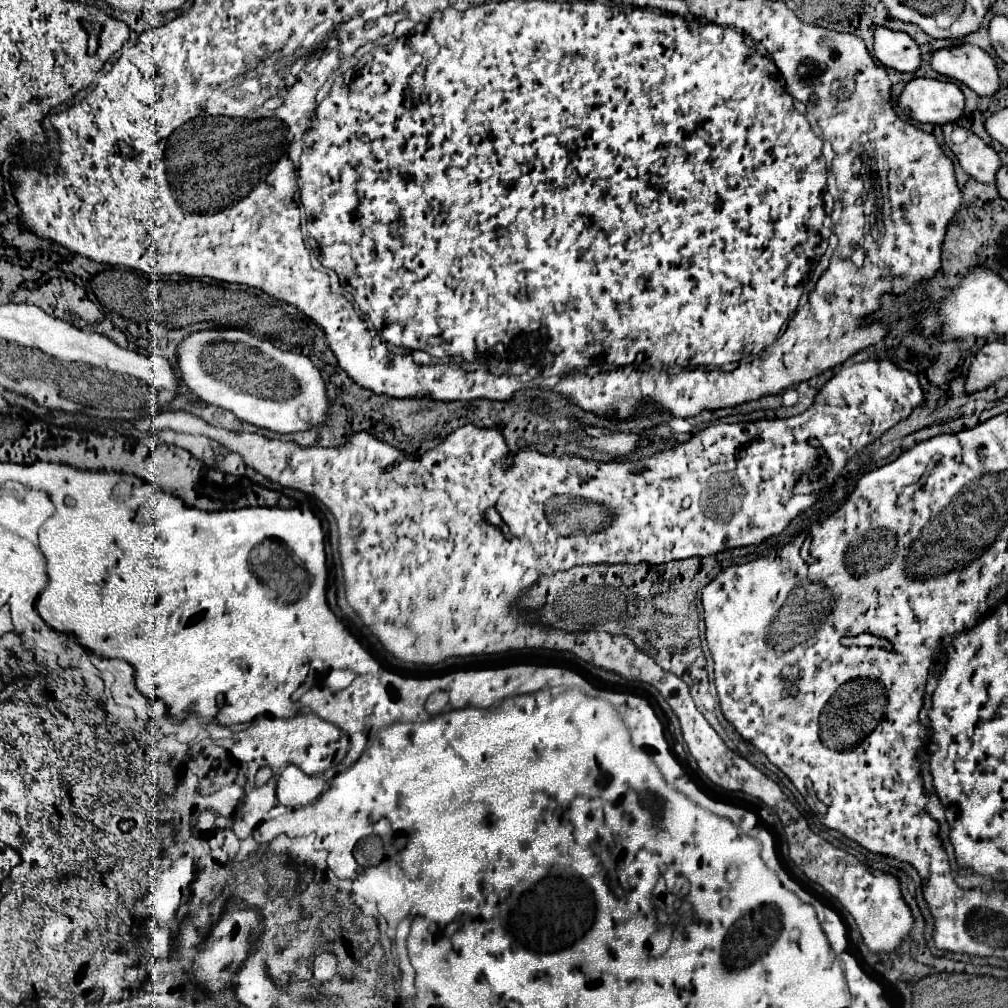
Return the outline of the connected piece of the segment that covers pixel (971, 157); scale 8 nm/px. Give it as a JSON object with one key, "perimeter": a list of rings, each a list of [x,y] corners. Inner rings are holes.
{"perimeter":[[[943,124],[943,138],[945,144],[951,148],[955,158],[959,160],[965,174],[975,178],[977,182],[993,184],[995,182],[995,170],[1001,166],[997,152],[987,146],[979,136],[975,136],[971,130],[967,130],[967,140],[961,144],[951,142],[951,132],[955,130],[955,124]]]}

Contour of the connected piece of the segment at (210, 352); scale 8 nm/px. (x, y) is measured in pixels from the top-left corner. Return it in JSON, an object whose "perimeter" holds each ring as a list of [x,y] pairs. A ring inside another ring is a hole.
{"perimeter":[[[225,328],[225,330],[199,330],[185,336],[177,346],[177,370],[181,374],[183,384],[203,402],[219,406],[223,410],[233,412],[237,418],[269,428],[279,434],[307,430],[325,420],[329,400],[325,396],[325,384],[321,380],[321,372],[313,362],[293,350],[279,350],[269,340],[259,340],[245,330]]]}

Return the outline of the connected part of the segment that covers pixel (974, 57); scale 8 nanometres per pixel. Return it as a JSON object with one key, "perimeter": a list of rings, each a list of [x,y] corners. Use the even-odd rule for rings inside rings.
{"perimeter":[[[957,44],[931,52],[929,66],[939,74],[969,86],[979,96],[991,96],[999,88],[993,58],[971,44]]]}

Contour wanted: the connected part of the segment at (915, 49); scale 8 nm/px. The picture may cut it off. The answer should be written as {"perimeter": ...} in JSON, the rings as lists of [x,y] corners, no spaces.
{"perimeter":[[[877,26],[873,32],[873,54],[885,66],[899,72],[915,72],[921,64],[919,46],[905,34]]]}

